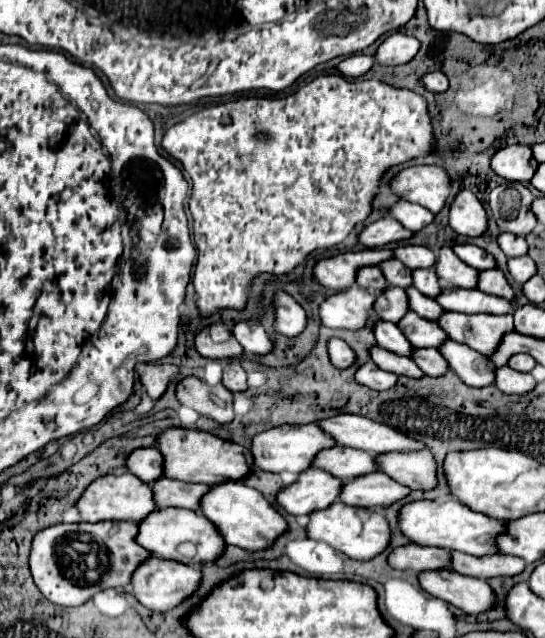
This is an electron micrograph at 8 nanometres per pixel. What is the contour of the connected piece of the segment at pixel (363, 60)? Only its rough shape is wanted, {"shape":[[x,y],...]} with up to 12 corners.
{"shape":[[353,54],[339,64],[351,78],[365,76],[373,68],[373,56]]}

